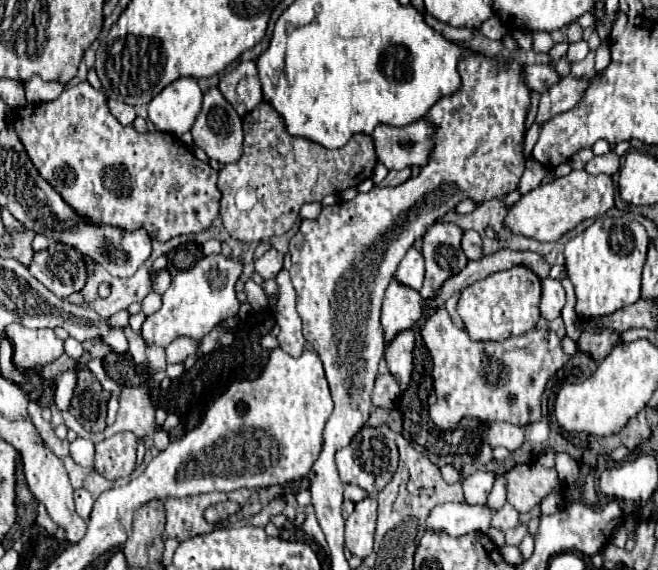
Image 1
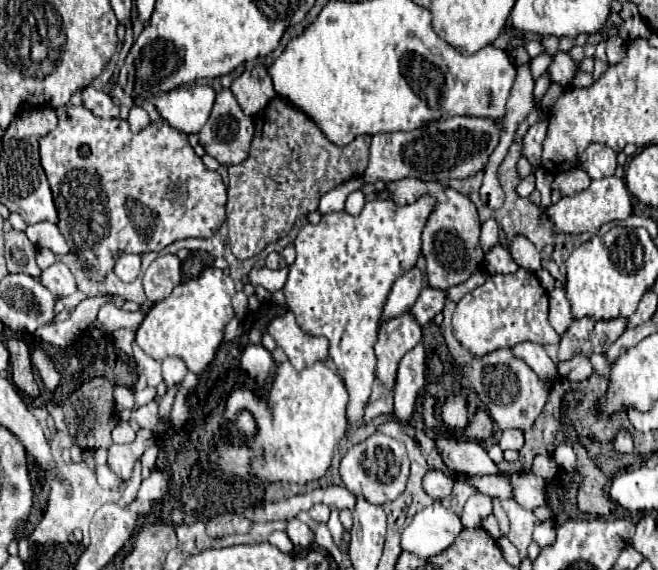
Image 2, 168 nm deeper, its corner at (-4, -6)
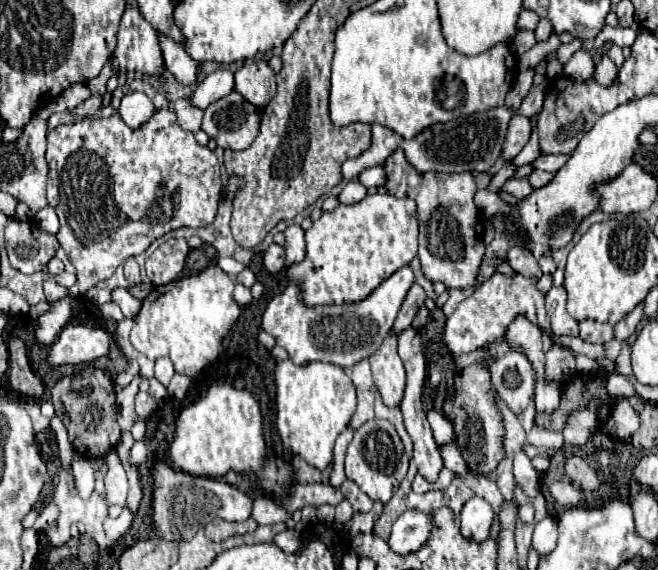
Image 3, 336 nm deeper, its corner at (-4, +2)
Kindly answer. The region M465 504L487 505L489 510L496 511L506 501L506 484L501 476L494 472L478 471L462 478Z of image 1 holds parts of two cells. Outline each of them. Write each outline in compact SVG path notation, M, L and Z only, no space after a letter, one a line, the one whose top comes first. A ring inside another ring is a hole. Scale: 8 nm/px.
M488 471L474 472L467 478L462 478L465 504L470 504L471 506L486 505L487 498L491 493L491 489L493 489L496 479L497 475Z
M497 476L497 479L493 485L493 489L491 489L491 493L489 493L489 497L487 498L487 507L489 510L496 511L499 508L504 506L506 501L506 484L504 479L501 476Z

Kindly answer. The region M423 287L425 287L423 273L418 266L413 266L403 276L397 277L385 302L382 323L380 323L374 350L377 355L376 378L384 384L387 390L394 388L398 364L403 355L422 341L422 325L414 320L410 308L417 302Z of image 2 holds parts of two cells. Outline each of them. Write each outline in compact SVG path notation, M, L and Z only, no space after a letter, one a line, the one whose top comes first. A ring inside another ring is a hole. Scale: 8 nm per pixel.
M413 266L403 276L397 277L385 302L382 321L390 320L410 311L425 287L425 278L418 266Z
M410 311L380 323L377 343L376 378L387 390L394 388L398 364L403 355L422 341L422 325Z

